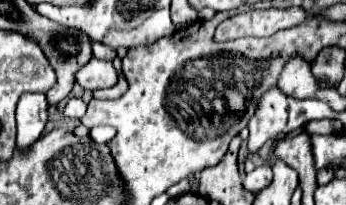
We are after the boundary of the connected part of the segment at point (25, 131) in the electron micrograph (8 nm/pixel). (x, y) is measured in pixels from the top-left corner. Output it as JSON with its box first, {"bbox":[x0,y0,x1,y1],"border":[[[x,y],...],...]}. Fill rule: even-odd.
{"bbox":[16,93,48,149],"border":[[[22,93],[16,109],[18,121],[18,149],[28,149],[44,131],[48,121],[48,99],[46,93]]]}

